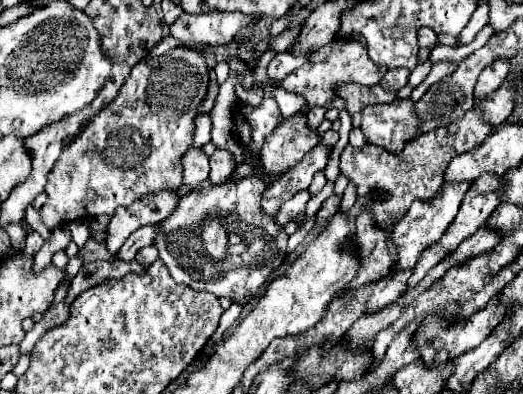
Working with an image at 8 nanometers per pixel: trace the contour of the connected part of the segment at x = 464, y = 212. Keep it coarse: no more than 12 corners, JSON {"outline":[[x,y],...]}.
{"outline":[[483,173],[439,243],[419,257],[407,289],[471,237],[499,205],[501,179]]}

